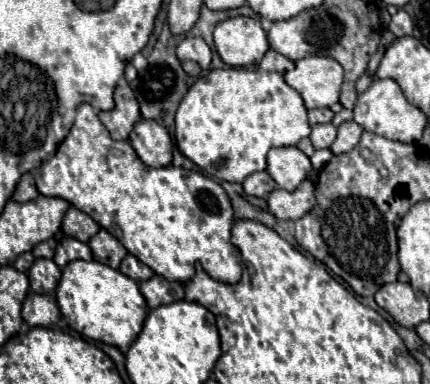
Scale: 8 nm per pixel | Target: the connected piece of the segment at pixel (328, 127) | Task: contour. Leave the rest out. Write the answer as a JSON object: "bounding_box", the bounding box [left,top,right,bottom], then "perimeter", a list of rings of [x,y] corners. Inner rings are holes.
{"bounding_box":[310,123,336,149],"perimeter":[[[332,123],[312,127],[310,141],[312,141],[314,149],[328,149],[334,143],[334,139],[336,139],[336,127]]]}

